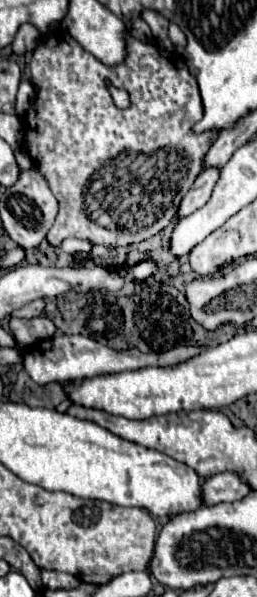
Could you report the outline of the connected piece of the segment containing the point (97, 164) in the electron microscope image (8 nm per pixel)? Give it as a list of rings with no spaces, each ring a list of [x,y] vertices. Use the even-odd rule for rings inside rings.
[[[55,32],[35,48],[35,54],[31,60],[31,80],[37,90],[37,100],[33,102],[33,106],[27,110],[27,114],[23,118],[23,132],[25,132],[23,138],[25,138],[25,146],[27,146],[27,152],[31,156],[35,168],[45,176],[53,196],[59,200],[59,214],[55,218],[53,228],[47,234],[49,244],[59,246],[65,238],[73,236],[79,240],[89,240],[91,244],[101,244],[101,246],[111,246],[111,248],[127,248],[127,246],[133,246],[137,242],[143,242],[147,238],[155,236],[165,226],[169,226],[169,222],[177,216],[177,206],[181,204],[181,198],[187,194],[187,190],[191,188],[195,178],[201,174],[201,170],[203,170],[201,162],[203,162],[205,154],[209,152],[209,146],[213,146],[213,142],[217,140],[217,134],[219,134],[219,130],[209,130],[205,134],[193,134],[193,124],[203,118],[203,106],[201,106],[197,80],[189,74],[185,60],[179,54],[169,54],[159,44],[145,44],[145,42],[139,42],[137,38],[133,38],[131,34],[127,34],[127,60],[115,68],[109,68],[109,66],[101,64],[99,60],[95,60],[87,50],[83,50],[83,46],[77,40],[73,40],[67,32]],[[105,80],[111,80],[111,84],[115,88],[127,90],[129,100],[131,100],[129,108],[121,110],[115,106],[111,94],[105,88]]]

